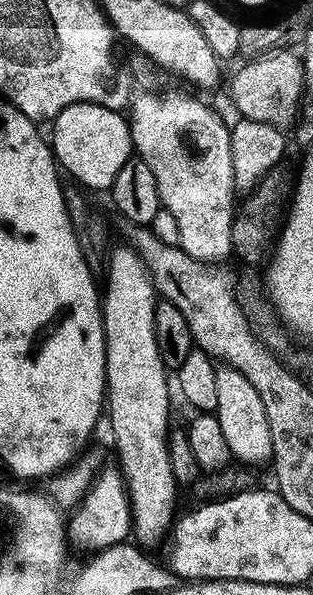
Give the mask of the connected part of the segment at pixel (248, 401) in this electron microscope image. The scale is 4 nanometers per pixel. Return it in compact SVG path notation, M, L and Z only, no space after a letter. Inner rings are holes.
M223 365L217 373L217 407L214 414L225 436L232 458L247 465L259 465L272 460L272 433L265 407L254 386L240 371Z

